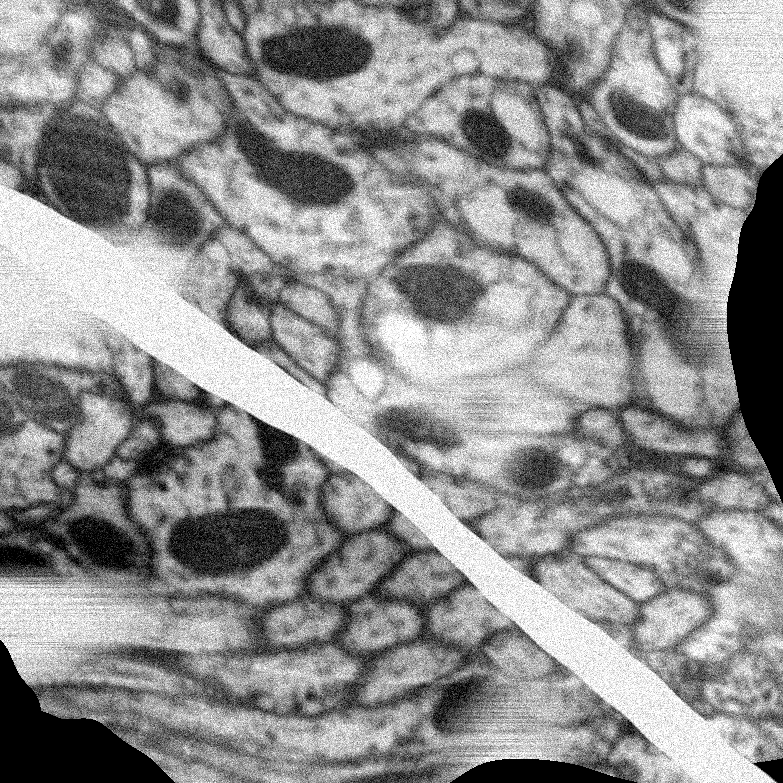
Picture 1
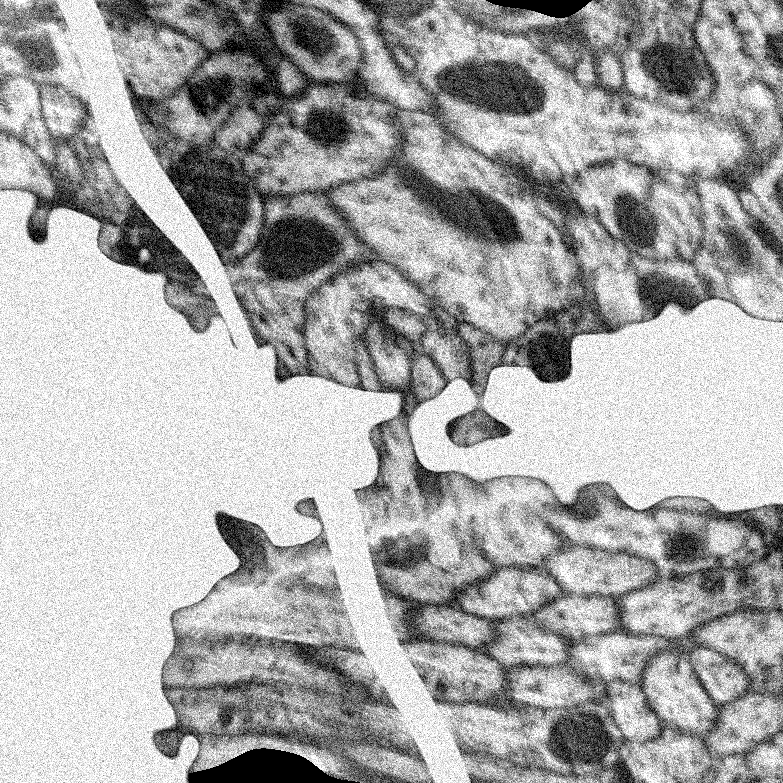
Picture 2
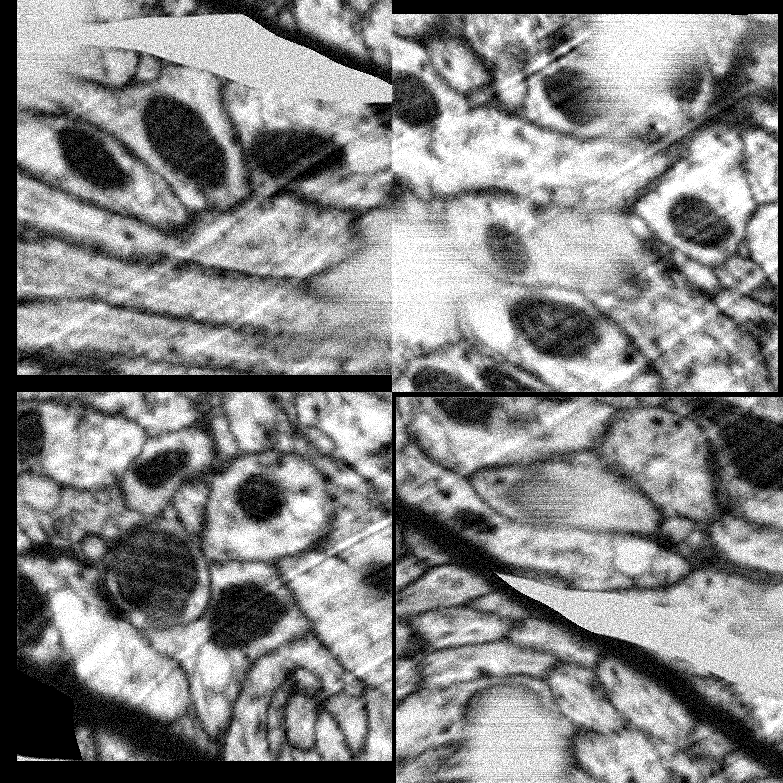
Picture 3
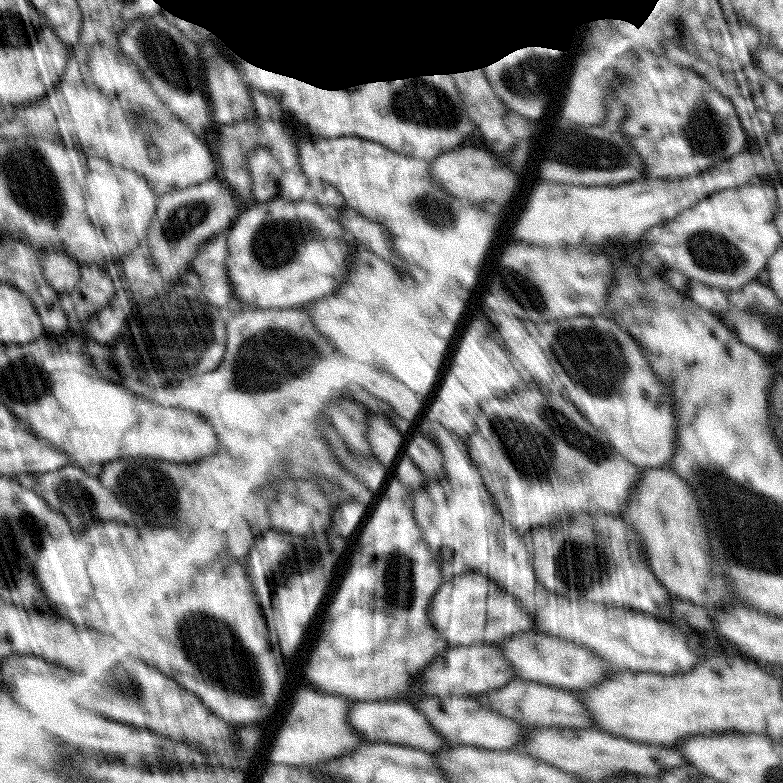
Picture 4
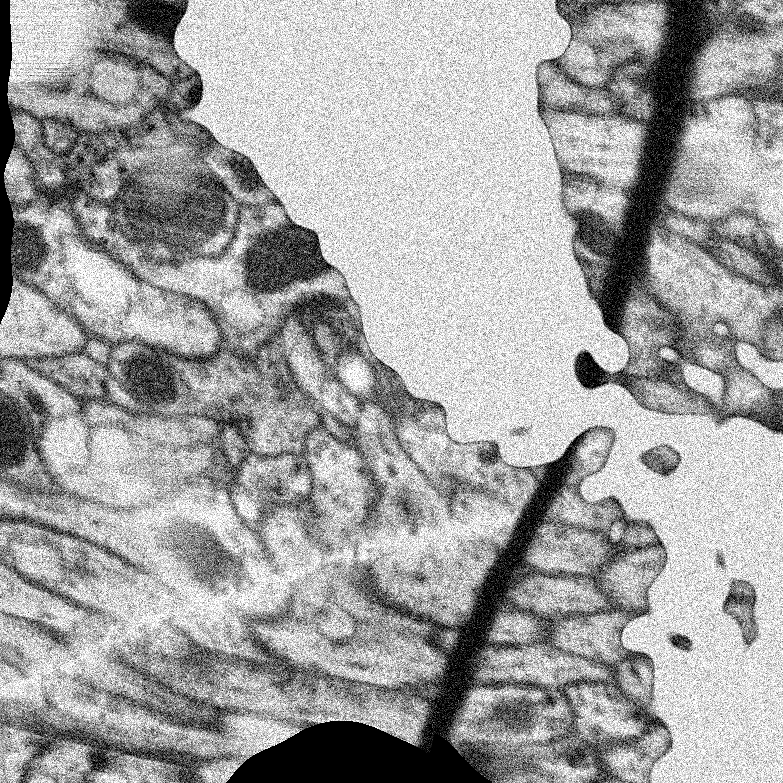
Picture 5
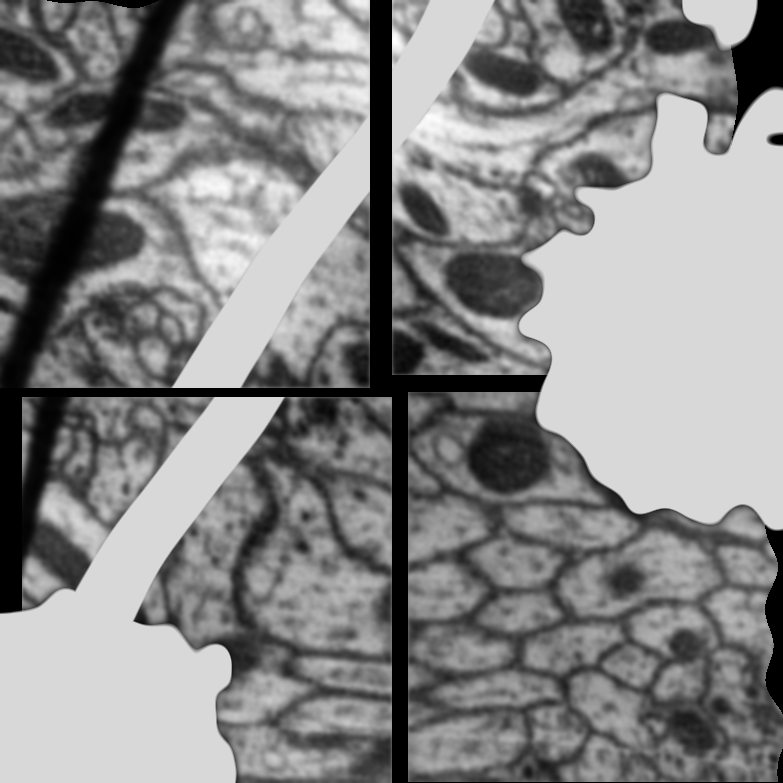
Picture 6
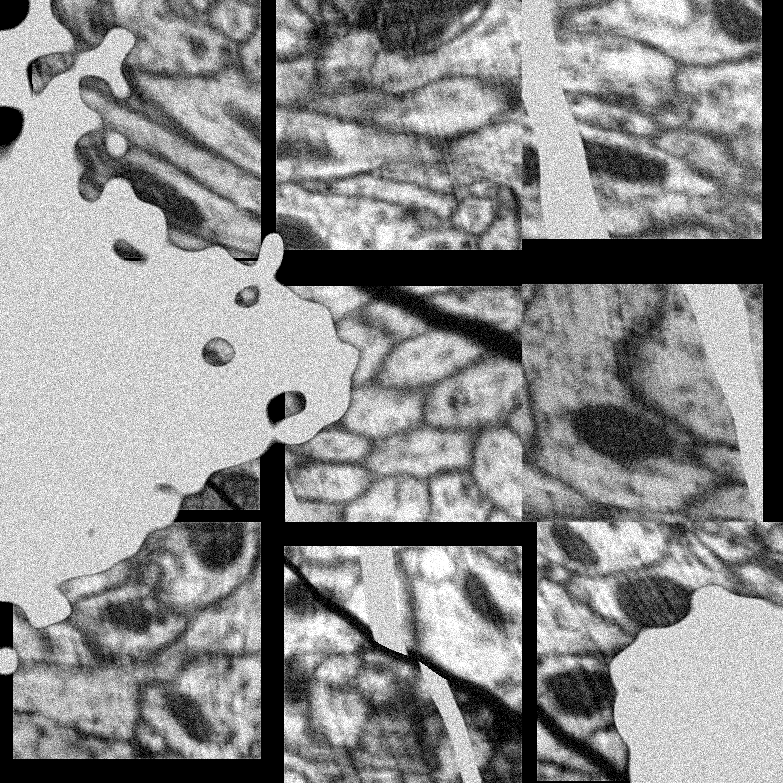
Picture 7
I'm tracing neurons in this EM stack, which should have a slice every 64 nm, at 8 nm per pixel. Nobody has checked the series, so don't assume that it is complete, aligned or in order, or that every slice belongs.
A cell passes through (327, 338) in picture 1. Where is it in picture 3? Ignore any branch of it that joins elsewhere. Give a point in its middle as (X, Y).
(329, 741)

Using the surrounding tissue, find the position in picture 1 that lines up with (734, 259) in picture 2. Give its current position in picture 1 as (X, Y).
(584, 163)

